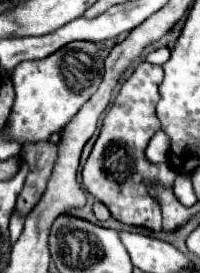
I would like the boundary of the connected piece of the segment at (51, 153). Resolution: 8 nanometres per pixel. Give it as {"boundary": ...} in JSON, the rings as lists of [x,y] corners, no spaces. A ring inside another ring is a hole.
{"boundary":[[[38,141],[38,143],[26,143],[22,147],[22,159],[28,161],[30,165],[30,173],[26,177],[24,189],[18,195],[16,201],[16,209],[26,215],[28,211],[32,211],[32,207],[36,205],[36,201],[40,201],[46,183],[52,175],[54,169],[54,161],[58,157],[58,147],[60,141]]]}

